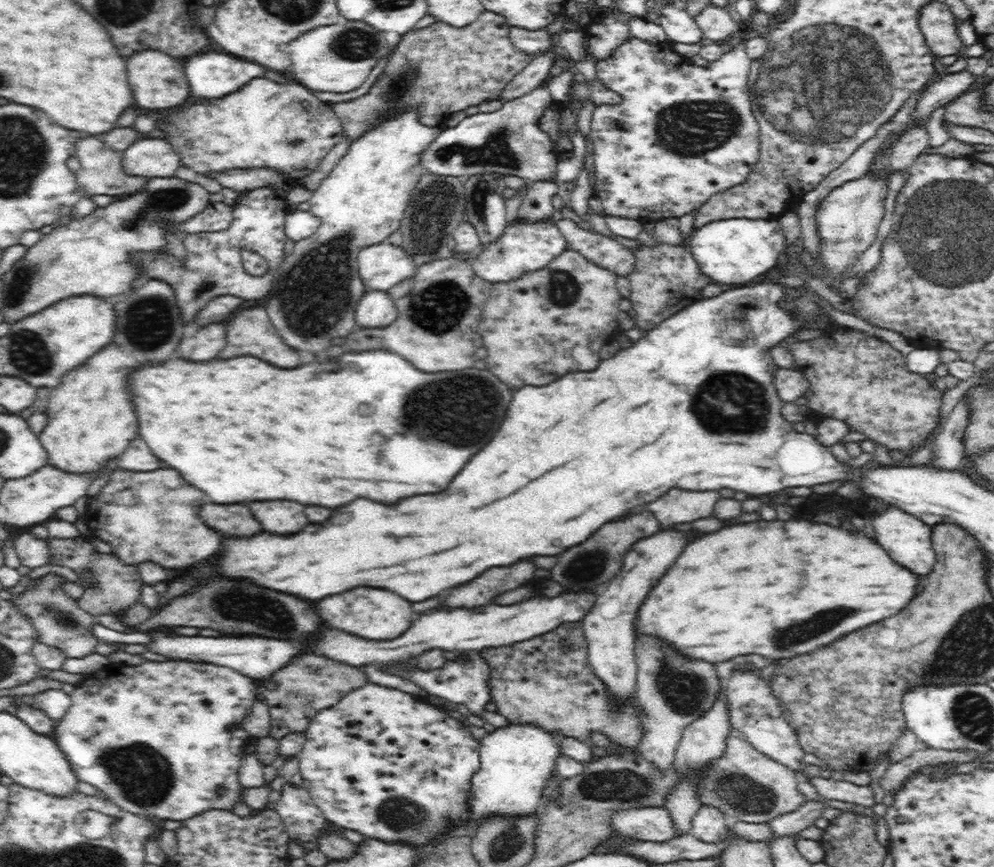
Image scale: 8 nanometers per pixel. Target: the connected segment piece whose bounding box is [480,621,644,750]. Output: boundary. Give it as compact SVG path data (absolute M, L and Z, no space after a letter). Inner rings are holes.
M582 621L564 622L550 632L538 635L512 646L484 648L480 652L488 668L487 688L490 689L491 702L494 702L497 712L512 723L532 723L544 727L546 731L558 731L566 737L589 740L591 732L608 735L612 745L617 744L636 750L641 736L644 734L642 721L638 717L635 698L629 702L624 712L618 712L617 717L612 712L611 701L608 700L607 689L602 681L595 676L587 660L587 642ZM562 642L572 642L570 650L562 648Z

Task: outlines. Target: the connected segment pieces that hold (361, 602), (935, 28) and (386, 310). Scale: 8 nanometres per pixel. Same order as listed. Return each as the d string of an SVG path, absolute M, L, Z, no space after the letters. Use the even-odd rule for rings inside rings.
M350 590L350 594L336 594L334 598L316 602L316 608L320 608L320 616L328 626L368 640L394 640L404 634L416 618L410 602L390 590Z
M927 2L919 10L919 29L927 48L937 56L952 56L963 50L957 18L942 2Z
M367 290L359 299L355 310L358 326L382 328L398 318L395 299L384 291Z

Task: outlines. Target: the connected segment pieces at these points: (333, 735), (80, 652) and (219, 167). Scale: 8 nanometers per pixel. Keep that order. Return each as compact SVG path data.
M370 682L348 692L334 706L319 710L305 731L305 737L306 742L302 750L295 755L303 779L302 786L322 811L327 822L355 830L365 837L382 838L382 840L398 838L398 842L402 842L402 838L406 838L406 842L426 842L426 838L434 838L434 834L442 830L442 822L446 822L446 818L458 818L458 814L462 814L462 790L466 790L466 782L470 782L470 774L474 774L479 769L480 763L478 739L474 739L461 722L454 720L437 706L419 702L410 693Z
M46 574L34 580L28 590L24 590L18 598L10 602L18 607L18 611L35 628L37 640L40 640L41 644L58 648L67 658L85 658L94 652L96 644L100 642L92 634L94 616L62 590L64 582L60 582L60 578L62 576Z
M253 78L246 88L222 102L200 102L156 120L155 133L181 155L181 165L205 175L231 169L271 169L298 181L310 176L322 159L344 140L341 121L332 106L320 102L300 84L276 84Z

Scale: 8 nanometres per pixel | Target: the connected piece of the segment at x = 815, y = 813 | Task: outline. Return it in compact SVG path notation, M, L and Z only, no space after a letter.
M806 801L793 812L786 813L769 820L773 838L780 836L799 836L798 833L821 816L826 808L822 801Z

